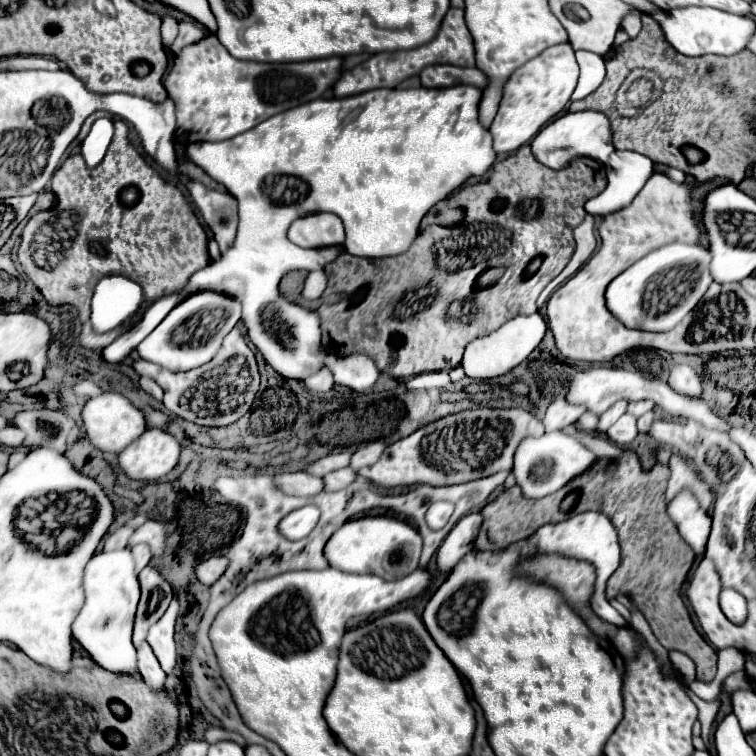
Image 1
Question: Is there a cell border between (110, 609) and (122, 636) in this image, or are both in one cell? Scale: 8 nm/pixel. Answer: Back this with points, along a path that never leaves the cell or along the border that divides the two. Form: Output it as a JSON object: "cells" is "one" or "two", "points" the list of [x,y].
{"cells":"one","points":[[117,621]]}

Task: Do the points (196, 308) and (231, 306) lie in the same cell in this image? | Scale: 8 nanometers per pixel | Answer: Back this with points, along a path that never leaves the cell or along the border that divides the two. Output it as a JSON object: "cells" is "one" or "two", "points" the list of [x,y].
{"cells":"one","points":[[198,304]]}

